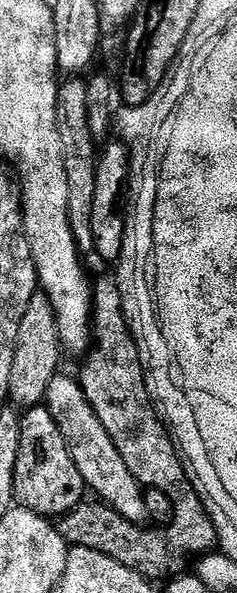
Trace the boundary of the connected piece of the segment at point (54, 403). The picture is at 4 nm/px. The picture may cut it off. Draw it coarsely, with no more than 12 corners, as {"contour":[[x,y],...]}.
{"contour":[[58,376],[46,405],[85,487],[147,523],[144,487],[94,416],[79,381]]}

